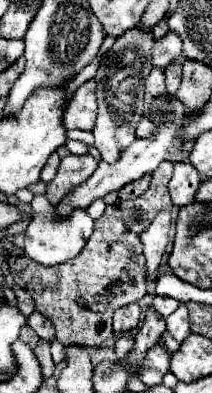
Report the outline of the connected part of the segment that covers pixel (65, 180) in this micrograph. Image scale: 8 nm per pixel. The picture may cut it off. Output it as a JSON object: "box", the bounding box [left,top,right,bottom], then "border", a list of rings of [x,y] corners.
{"box":[46,155,98,205],"border":[[[72,155],[72,157],[62,159],[56,177],[48,183],[46,197],[54,205],[58,205],[74,187],[82,185],[90,177],[90,173],[94,173],[96,165],[98,163],[96,163],[96,159],[92,155],[84,155],[84,157]]]}

